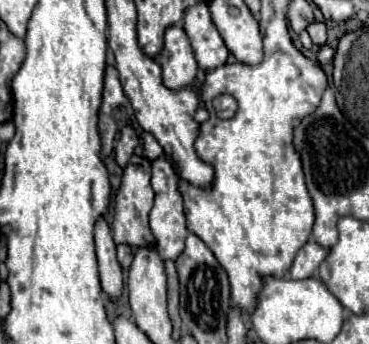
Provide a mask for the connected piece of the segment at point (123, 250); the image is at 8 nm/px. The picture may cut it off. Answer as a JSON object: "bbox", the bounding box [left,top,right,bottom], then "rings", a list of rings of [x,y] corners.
{"bbox":[117,244,133,270],"rings":[[[119,244],[119,246],[117,246],[117,258],[119,258],[121,268],[123,268],[123,270],[129,270],[129,266],[131,266],[131,262],[133,262],[133,250],[131,250],[129,246]]]}

